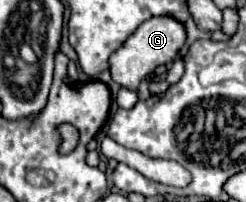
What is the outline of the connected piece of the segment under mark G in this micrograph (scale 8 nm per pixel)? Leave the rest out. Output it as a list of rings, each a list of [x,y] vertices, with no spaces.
[[[158,16],[158,18],[150,18],[146,20],[124,44],[122,48],[118,48],[116,52],[112,52],[110,56],[110,74],[112,74],[112,80],[128,90],[138,90],[140,82],[150,76],[156,66],[160,64],[170,64],[174,62],[174,58],[178,56],[180,48],[184,46],[186,42],[186,30],[184,26],[170,18],[170,16]]]

